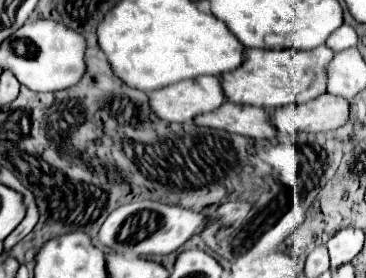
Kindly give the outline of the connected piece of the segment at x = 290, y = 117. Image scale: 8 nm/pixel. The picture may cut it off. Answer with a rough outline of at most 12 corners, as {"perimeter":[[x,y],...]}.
{"perimeter":[[324,94],[272,112],[278,130],[328,132],[344,126],[350,104]]}

